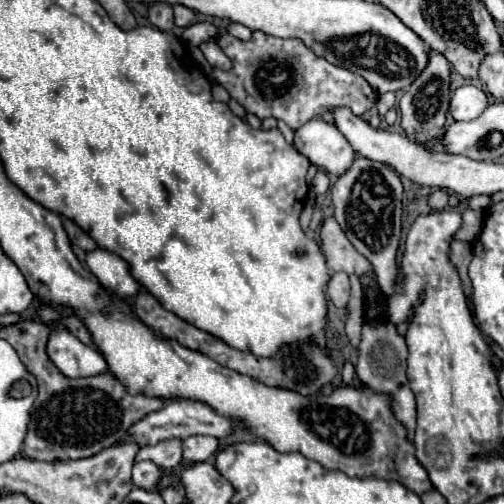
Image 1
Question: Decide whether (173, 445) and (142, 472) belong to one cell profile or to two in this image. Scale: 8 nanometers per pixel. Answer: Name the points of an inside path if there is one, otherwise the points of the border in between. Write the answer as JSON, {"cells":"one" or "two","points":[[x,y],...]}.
{"cells":"two","points":[[134,463],[152,461],[153,463],[155,463],[155,465],[158,465],[163,471],[165,471]]}

